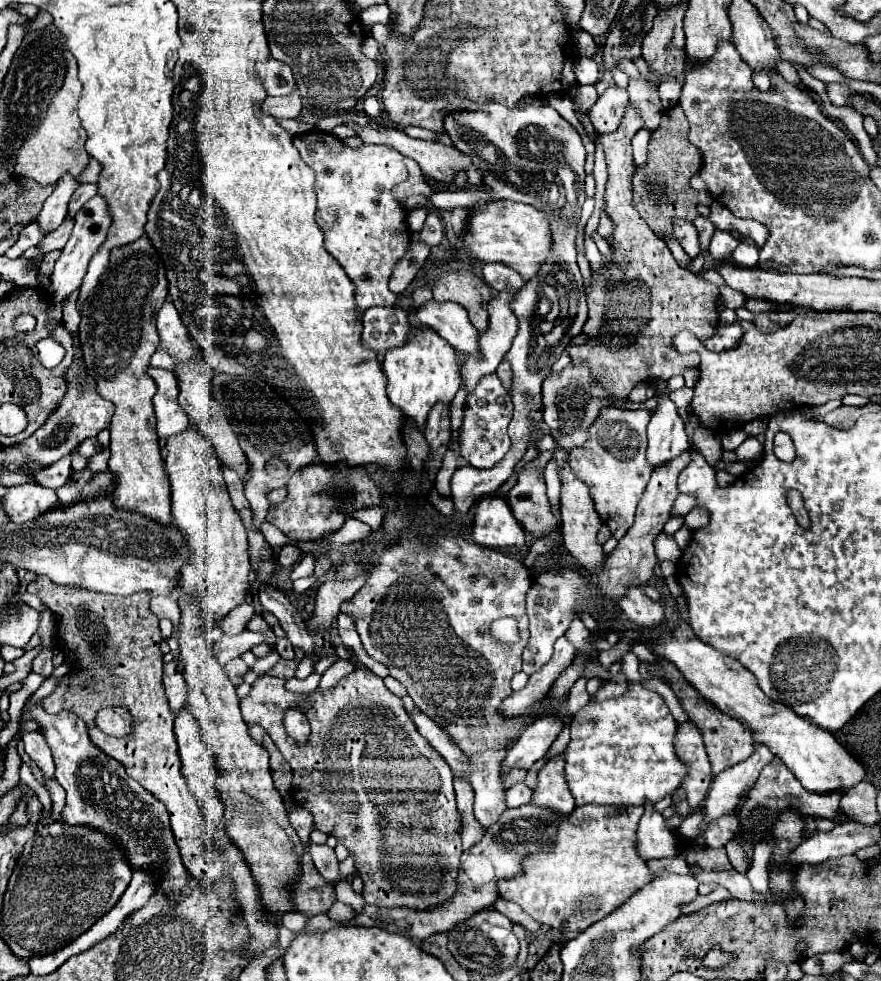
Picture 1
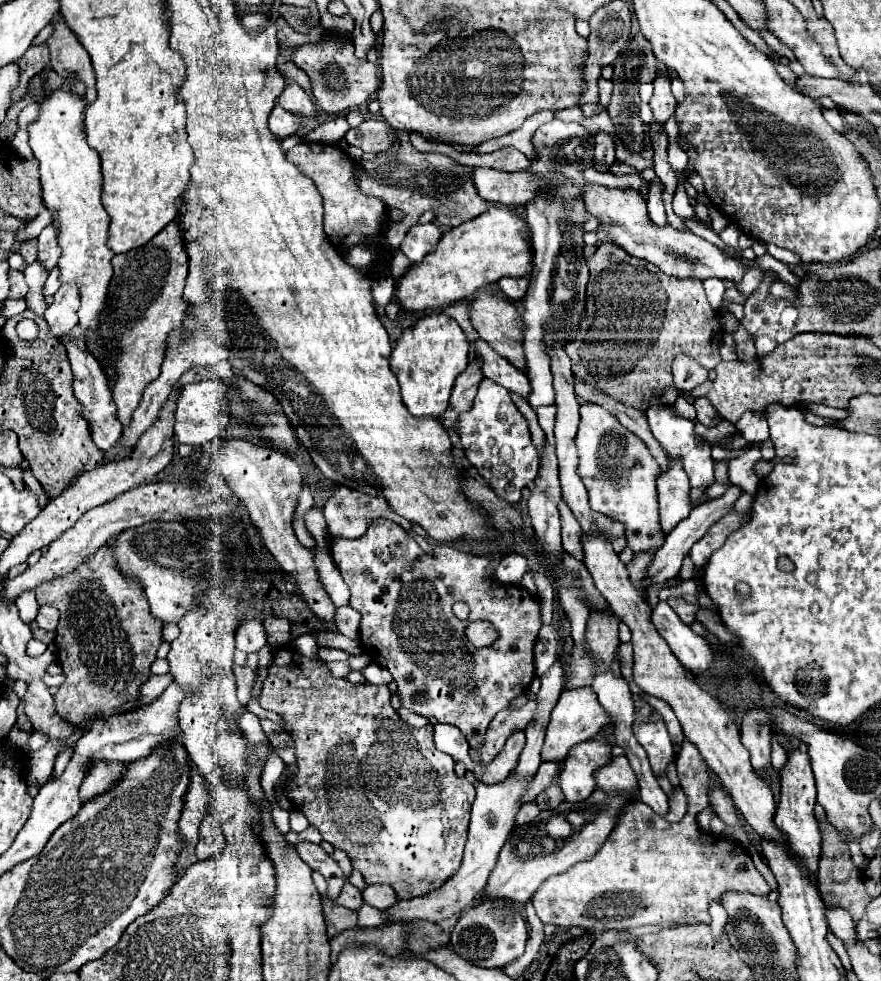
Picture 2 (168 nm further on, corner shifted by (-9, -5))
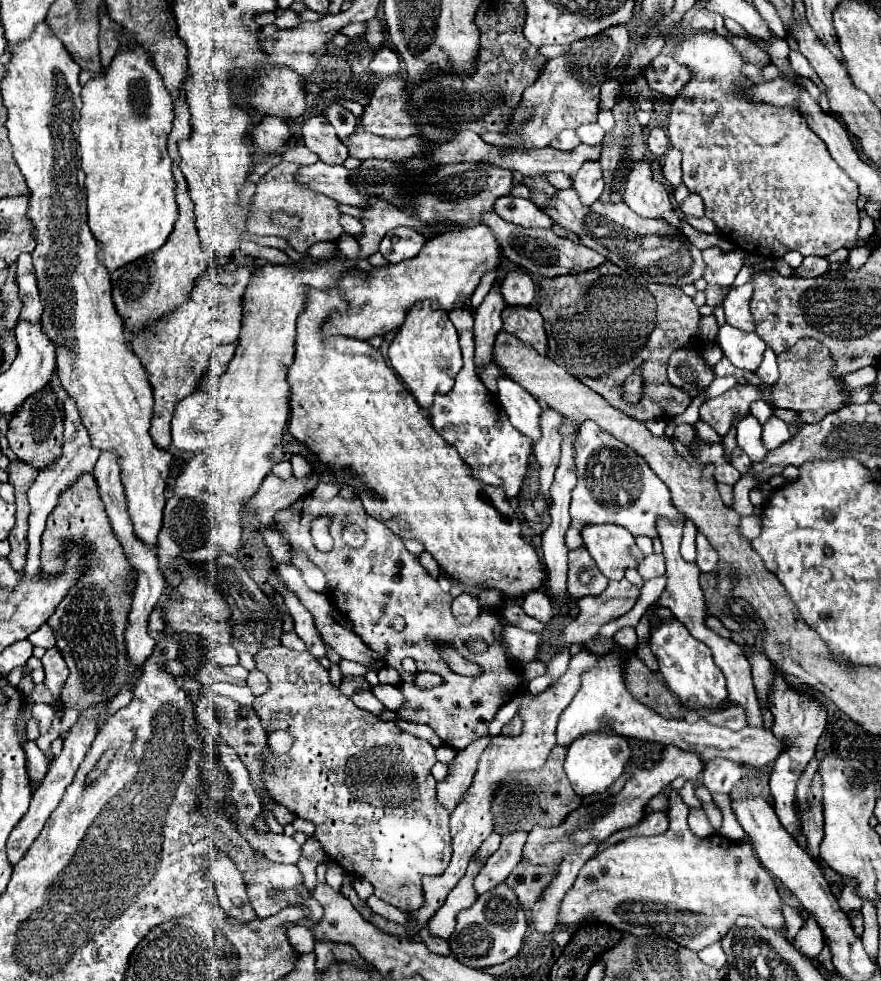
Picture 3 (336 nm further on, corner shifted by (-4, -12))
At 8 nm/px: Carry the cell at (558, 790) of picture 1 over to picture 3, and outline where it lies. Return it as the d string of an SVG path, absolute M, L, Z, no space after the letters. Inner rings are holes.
M596 731L590 735L582 735L582 739L576 739L568 747L568 755L564 761L566 777L572 785L572 789L580 797L588 797L594 793L604 793L608 787L616 783L616 779L624 773L624 763L630 759L630 747L628 741L612 731Z

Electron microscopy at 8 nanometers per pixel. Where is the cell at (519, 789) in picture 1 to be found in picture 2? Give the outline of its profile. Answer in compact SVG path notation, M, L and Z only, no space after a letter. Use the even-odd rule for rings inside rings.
M533 802L533 804L523 804L523 806L519 808L517 816L515 816L515 826L523 826L523 824L531 822L539 812L541 812L541 810L537 808L535 802Z

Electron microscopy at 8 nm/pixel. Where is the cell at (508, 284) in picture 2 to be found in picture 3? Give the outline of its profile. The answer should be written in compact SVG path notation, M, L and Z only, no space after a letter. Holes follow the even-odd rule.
M510 271L500 285L500 291L506 305L522 305L522 307L528 307L536 295L534 283L530 275L524 271Z

